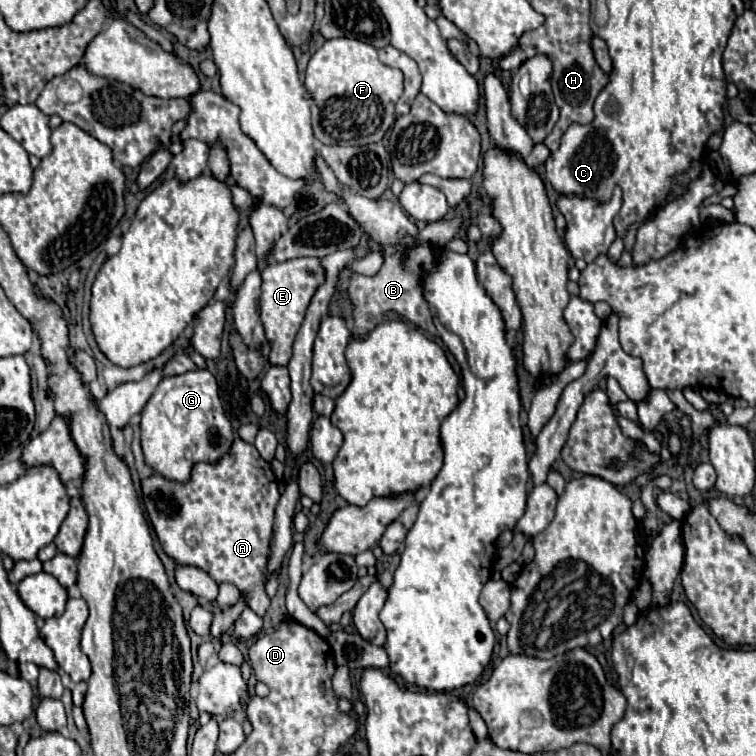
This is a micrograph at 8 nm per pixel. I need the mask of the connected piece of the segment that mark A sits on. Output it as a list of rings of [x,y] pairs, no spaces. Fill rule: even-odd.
[[[237,438],[237,442],[233,442],[233,450],[229,450],[229,454],[221,462],[193,466],[191,480],[185,486],[181,486],[179,482],[169,482],[161,476],[149,476],[141,482],[141,488],[143,488],[143,502],[147,508],[149,520],[153,524],[153,530],[165,554],[179,564],[191,564],[191,566],[203,568],[205,572],[211,574],[211,578],[217,584],[221,582],[235,584],[241,592],[249,594],[251,610],[259,616],[265,616],[269,608],[269,598],[265,592],[261,592],[263,570],[269,556],[273,514],[279,502],[279,488],[277,488],[277,480],[271,470],[271,464],[259,456],[257,448]],[[189,528],[195,528],[201,534],[201,538],[193,546],[185,542],[185,530]]]

